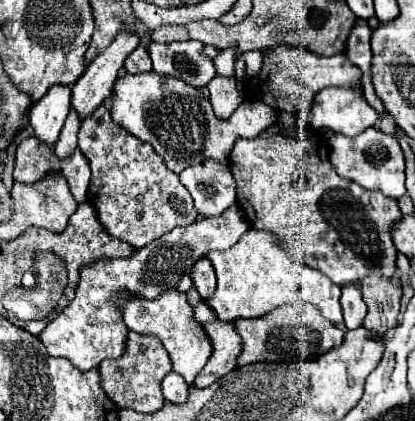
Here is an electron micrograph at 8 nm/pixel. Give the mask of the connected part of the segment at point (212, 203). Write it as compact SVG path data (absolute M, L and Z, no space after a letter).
M204 160L192 168L182 170L180 182L194 198L200 216L220 216L226 208L236 204L236 180L228 164Z

